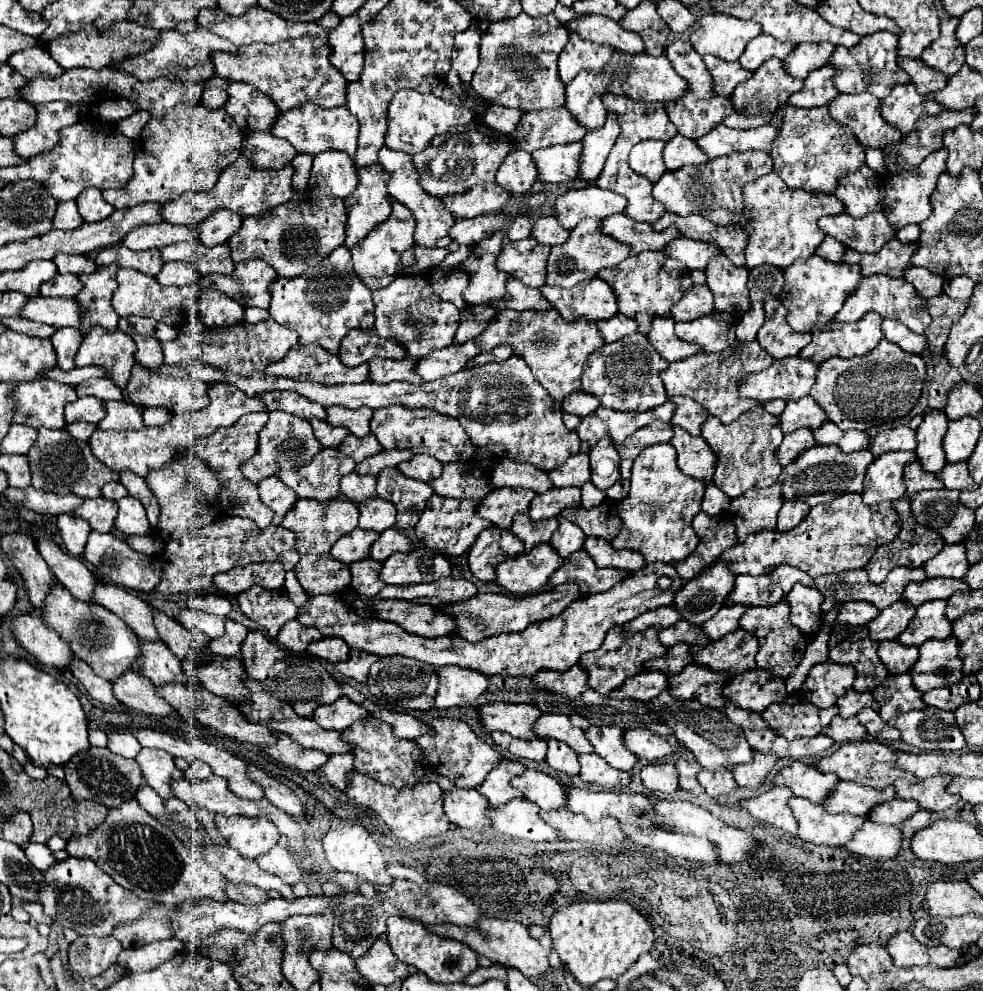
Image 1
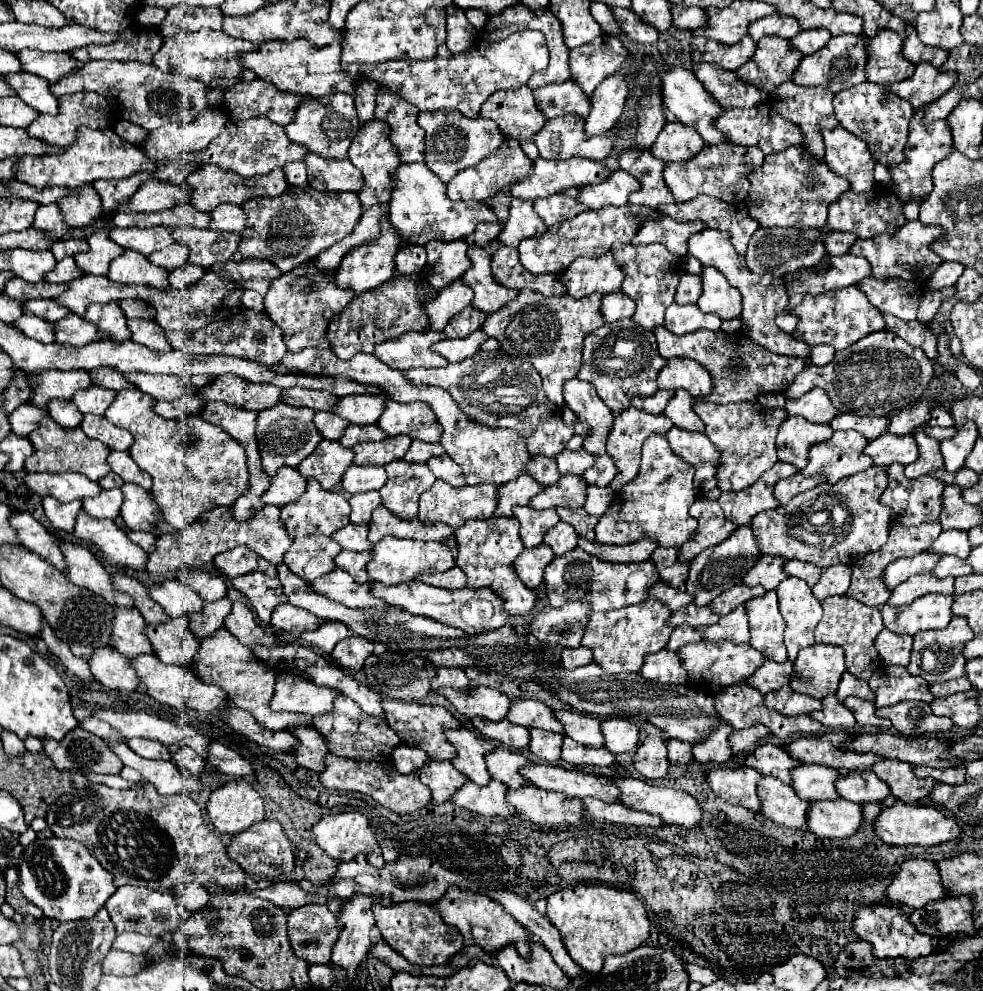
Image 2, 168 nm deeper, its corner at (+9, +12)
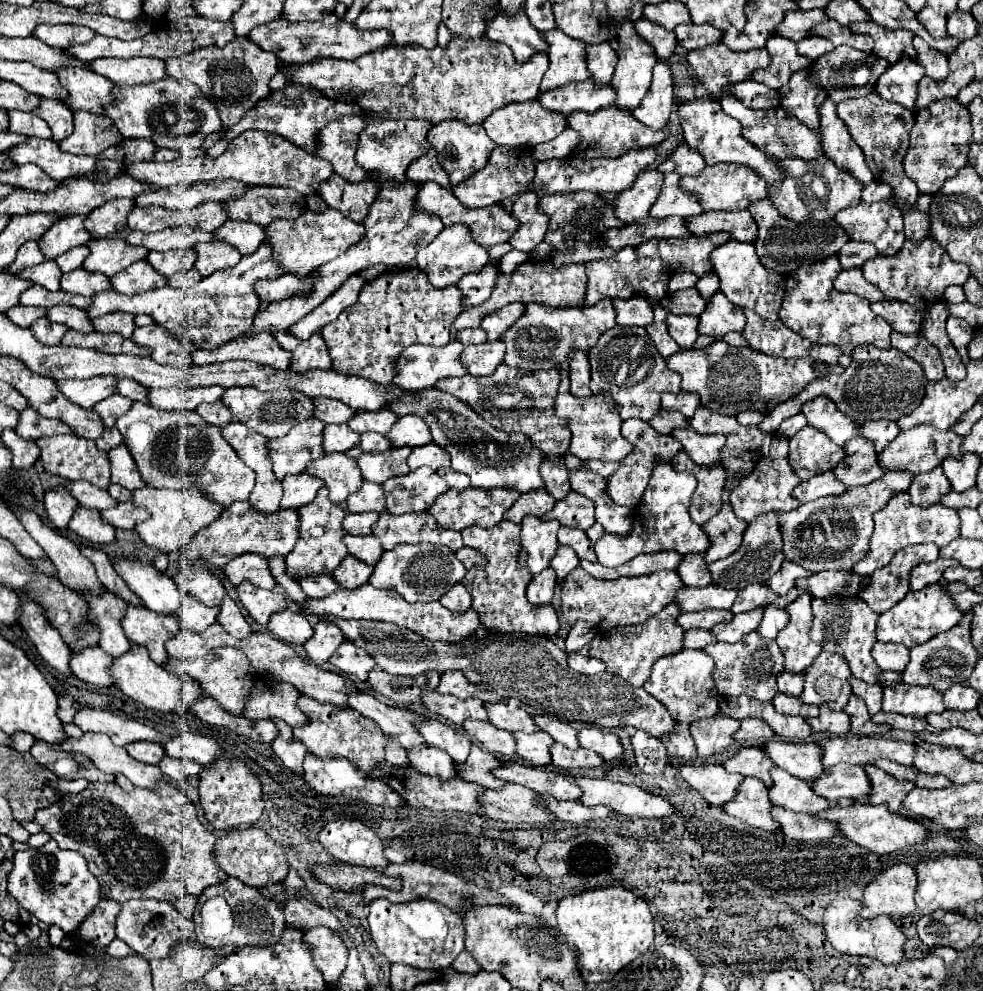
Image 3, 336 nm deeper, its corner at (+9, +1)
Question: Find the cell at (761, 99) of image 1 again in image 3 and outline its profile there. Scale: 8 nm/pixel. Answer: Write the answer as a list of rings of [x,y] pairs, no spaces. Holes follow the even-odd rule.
[[[770,37],[766,49],[770,53],[770,65],[764,69],[756,69],[756,73],[752,73],[750,79],[764,83],[770,89],[780,89],[782,85],[786,85],[792,73],[796,73],[796,65],[798,65],[798,71],[808,69],[810,65],[810,61],[800,55],[796,61],[796,43],[788,39]]]

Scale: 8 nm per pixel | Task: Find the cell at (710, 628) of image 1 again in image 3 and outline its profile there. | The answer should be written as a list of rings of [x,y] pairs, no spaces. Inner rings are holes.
[[[748,585],[748,589],[742,589],[738,591],[738,597],[732,605],[732,613],[738,615],[738,613],[744,613],[744,611],[752,611],[752,609],[760,609],[760,607],[766,607],[766,605],[774,605],[774,607],[780,607],[784,609],[788,603],[792,603],[802,591],[798,587],[792,589],[792,593],[780,597],[780,595],[774,595],[766,585]]]

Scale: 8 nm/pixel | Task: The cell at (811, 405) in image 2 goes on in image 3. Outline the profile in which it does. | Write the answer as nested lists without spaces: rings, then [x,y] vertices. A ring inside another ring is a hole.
[[[816,397],[802,405],[802,413],[808,419],[808,425],[826,433],[836,445],[844,445],[848,439],[858,437],[858,427],[850,417],[842,415],[828,397]]]

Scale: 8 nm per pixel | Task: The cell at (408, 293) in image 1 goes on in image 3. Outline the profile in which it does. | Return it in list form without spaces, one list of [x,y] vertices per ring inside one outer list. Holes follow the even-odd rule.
[[[490,261],[488,265],[484,265],[482,271],[460,279],[458,287],[462,289],[462,297],[464,297],[462,305],[464,305],[464,309],[482,305],[490,297],[496,275],[498,275],[498,265],[494,261]]]

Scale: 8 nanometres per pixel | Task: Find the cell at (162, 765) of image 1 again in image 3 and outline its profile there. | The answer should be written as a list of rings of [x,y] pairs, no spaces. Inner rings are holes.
[[[138,741],[138,743],[130,743],[126,745],[126,751],[130,757],[134,757],[136,761],[148,763],[148,765],[158,765],[162,761],[164,747],[158,743],[150,743],[150,741]]]

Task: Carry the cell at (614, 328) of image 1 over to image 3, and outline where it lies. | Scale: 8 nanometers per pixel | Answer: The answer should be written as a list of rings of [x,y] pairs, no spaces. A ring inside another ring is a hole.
[[[616,299],[614,301],[616,309],[616,325],[640,325],[646,327],[652,323],[652,305],[644,299]]]

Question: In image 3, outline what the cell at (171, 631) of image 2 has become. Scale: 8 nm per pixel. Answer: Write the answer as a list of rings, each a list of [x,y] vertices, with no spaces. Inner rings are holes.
[[[128,605],[128,613],[122,621],[122,627],[126,637],[136,645],[144,645],[152,661],[158,665],[164,665],[164,661],[168,661],[168,653],[164,649],[166,641],[170,641],[176,631],[180,631],[180,623],[174,615],[158,615],[146,607],[132,605]],[[162,623],[166,623],[168,627],[162,629]]]

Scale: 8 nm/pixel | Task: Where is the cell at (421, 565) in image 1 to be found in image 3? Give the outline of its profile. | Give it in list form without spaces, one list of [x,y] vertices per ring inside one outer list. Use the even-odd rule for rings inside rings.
[[[420,543],[420,545],[396,545],[396,549],[384,551],[368,583],[374,585],[376,589],[392,589],[410,603],[416,601],[430,603],[430,601],[438,601],[452,585],[460,583],[464,575],[466,569],[456,559],[454,551],[450,551],[444,545]]]

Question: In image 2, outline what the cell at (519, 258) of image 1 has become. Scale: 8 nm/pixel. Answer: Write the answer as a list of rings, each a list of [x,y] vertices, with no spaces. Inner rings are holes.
[[[512,198],[510,216],[508,216],[502,232],[498,234],[498,242],[506,244],[506,246],[518,246],[520,240],[536,236],[536,234],[544,234],[544,230],[546,230],[546,224],[534,212],[532,202],[522,200],[522,198]]]

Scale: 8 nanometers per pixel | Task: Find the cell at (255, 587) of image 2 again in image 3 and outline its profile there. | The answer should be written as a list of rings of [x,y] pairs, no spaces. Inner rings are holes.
[[[240,583],[236,591],[238,591],[240,603],[246,607],[250,617],[264,627],[266,627],[272,613],[284,611],[288,607],[286,595],[278,589],[266,591],[266,589],[260,589],[260,587],[252,585],[252,583]]]

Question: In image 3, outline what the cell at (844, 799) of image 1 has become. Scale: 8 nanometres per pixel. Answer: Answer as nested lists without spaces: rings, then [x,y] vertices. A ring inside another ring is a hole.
[[[774,767],[772,769],[774,785],[770,789],[770,799],[774,805],[790,809],[790,811],[802,811],[818,815],[820,811],[828,809],[828,801],[814,793],[810,783],[792,777],[790,773],[784,773],[784,769]]]

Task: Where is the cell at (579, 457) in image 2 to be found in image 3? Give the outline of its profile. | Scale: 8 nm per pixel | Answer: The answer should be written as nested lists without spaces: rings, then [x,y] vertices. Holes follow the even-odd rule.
[[[584,461],[582,465],[584,471],[592,471],[604,479],[608,479],[616,469],[618,469],[618,463],[604,463],[604,461]]]

